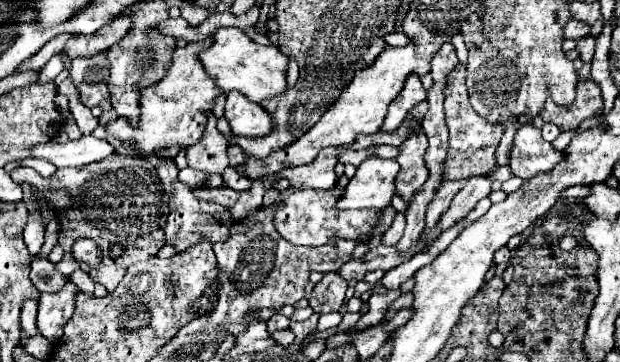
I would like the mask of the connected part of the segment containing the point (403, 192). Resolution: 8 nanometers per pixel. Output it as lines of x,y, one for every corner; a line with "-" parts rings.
415,127
417,131
407,137
407,141
399,147
401,153
397,157
397,163
401,165
401,171
395,179
397,193
405,199
411,201
411,195
423,187
423,183
429,179
427,167
423,163
423,153
427,149
427,137
423,133
423,127

